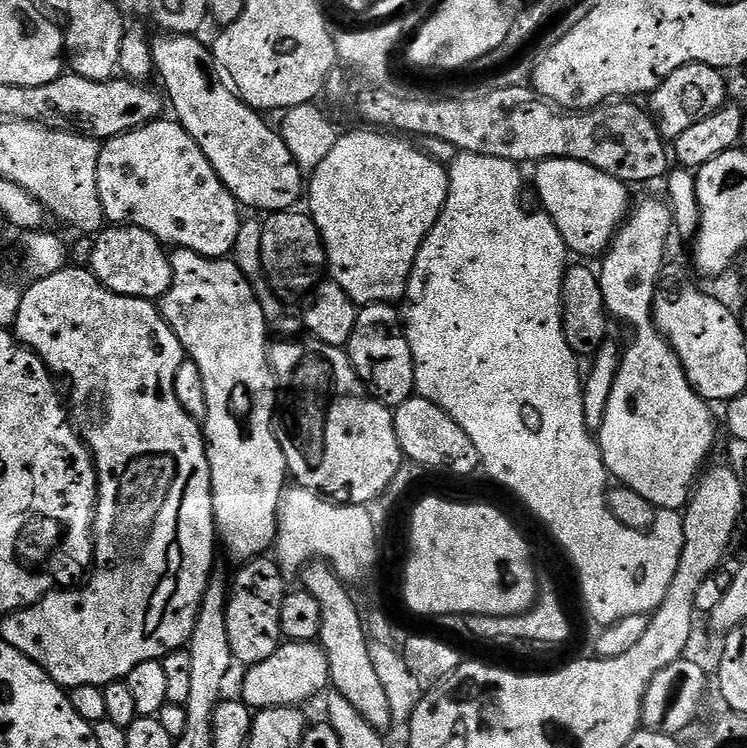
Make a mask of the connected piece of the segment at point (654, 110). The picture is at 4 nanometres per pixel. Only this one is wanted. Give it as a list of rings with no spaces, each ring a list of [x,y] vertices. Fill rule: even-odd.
[[[687,64],[670,78],[666,78],[657,86],[656,91],[651,93],[651,115],[656,121],[660,135],[665,141],[675,142],[682,134],[682,130],[690,130],[690,126],[698,126],[702,118],[710,118],[710,114],[720,111],[725,107],[728,96],[728,84],[724,81],[725,73],[719,68],[711,68],[708,64]]]

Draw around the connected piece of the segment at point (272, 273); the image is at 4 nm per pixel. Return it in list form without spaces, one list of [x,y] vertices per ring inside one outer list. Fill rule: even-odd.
[[[289,210],[273,212],[262,224],[262,263],[264,275],[272,283],[277,293],[301,292],[307,294],[321,283],[326,272],[324,240],[320,237],[318,226],[307,211]]]

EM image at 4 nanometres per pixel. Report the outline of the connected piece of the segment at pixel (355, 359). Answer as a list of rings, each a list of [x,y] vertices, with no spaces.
[[[392,304],[363,305],[356,313],[354,334],[350,334],[346,345],[352,369],[360,375],[360,381],[380,403],[393,410],[416,391],[412,351],[404,336],[401,313],[394,309]]]

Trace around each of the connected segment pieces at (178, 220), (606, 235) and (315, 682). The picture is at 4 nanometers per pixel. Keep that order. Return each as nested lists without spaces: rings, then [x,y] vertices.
[[[161,118],[133,132],[115,136],[101,147],[98,198],[109,225],[141,228],[173,249],[185,248],[219,260],[231,257],[234,242],[238,242],[238,230],[242,223],[241,205],[237,204],[230,190],[226,190],[214,166],[210,166],[206,154],[202,154],[198,142],[194,142],[194,138],[190,138],[190,134],[186,134],[186,130],[172,118]]]
[[[541,160],[536,168],[536,192],[543,211],[551,216],[558,234],[562,234],[569,253],[596,256],[607,252],[624,221],[628,219],[629,185],[618,178],[577,160]]]
[[[316,642],[310,644],[281,643],[280,649],[270,654],[266,662],[251,665],[245,672],[248,673],[245,674],[244,681],[240,684],[238,696],[253,710],[304,706],[307,700],[314,699],[320,691],[323,693],[330,684],[328,659],[323,648]]]

